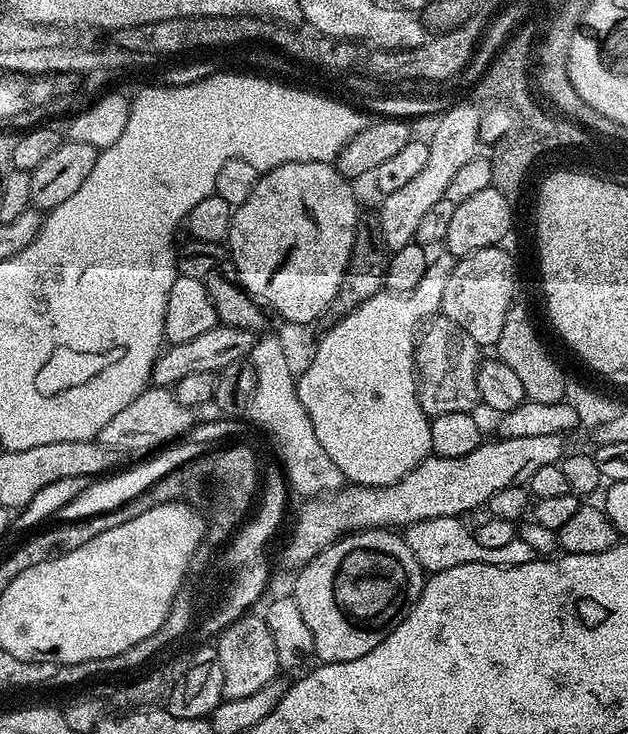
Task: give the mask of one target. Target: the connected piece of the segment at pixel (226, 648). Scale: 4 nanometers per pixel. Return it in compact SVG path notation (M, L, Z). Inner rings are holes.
M247 614L222 629L214 640L216 657L222 666L222 694L225 700L247 698L262 690L270 681L281 675L278 653L274 651L274 637L266 626L263 615Z

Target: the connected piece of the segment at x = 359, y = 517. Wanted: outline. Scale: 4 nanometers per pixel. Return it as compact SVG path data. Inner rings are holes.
M538 434L537 436L509 436L495 438L489 442L482 442L470 454L462 454L462 458L442 458L432 454L421 462L417 468L410 470L398 482L388 484L385 488L366 488L363 486L345 486L335 494L325 494L303 501L300 513L292 524L292 537L284 544L284 564L291 570L305 568L310 561L322 550L336 543L341 536L353 530L367 530L370 528L399 529L401 526L417 524L423 520L446 518L447 516L463 517L464 512L472 512L475 508L483 509L488 500L498 490L506 490L511 484L527 485L530 478L542 466L559 464L561 456L565 455L565 437L554 434Z

